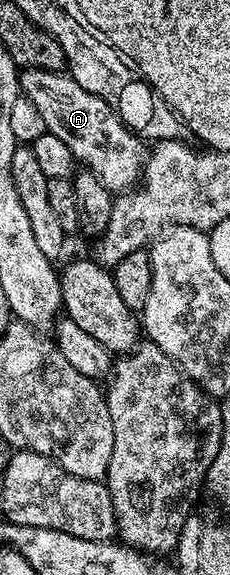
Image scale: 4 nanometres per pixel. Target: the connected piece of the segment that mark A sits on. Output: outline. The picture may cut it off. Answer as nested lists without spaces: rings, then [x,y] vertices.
[[[37,67],[20,71],[20,89],[23,98],[34,101],[38,113],[42,113],[48,134],[66,141],[77,162],[96,174],[106,189],[123,193],[137,186],[146,162],[146,147],[120,120],[113,104],[101,95],[82,89],[82,85],[67,73],[43,71]]]

